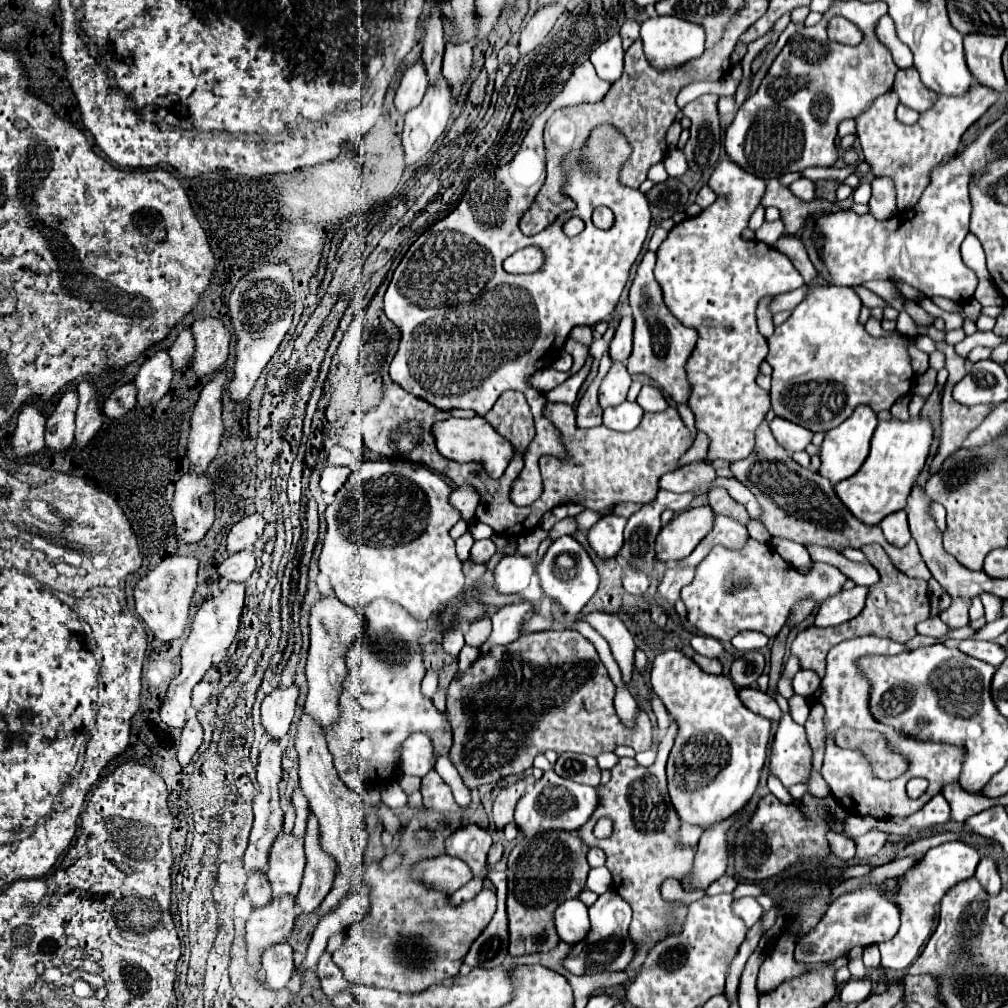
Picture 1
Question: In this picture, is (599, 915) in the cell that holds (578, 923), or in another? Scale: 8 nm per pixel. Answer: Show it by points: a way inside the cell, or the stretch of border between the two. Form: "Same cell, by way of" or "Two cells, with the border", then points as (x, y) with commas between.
Two cells, with the border (571, 945), (577, 944), (578, 942), (583, 942), (586, 939), (586, 936), (588, 936), (588, 934), (590, 933), (591, 922), (589, 919), (589, 907)

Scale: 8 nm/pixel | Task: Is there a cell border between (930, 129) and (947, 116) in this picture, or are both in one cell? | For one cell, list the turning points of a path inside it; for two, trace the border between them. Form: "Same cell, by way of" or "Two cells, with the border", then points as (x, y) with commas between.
Same cell, by way of (939, 125)

